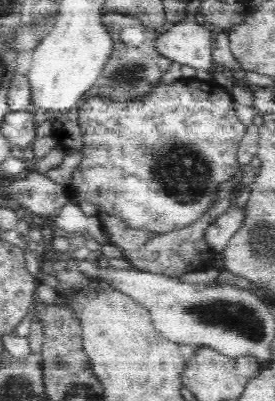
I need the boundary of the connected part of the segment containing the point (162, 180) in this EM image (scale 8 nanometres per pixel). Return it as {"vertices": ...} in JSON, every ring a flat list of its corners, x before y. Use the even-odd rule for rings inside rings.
{"vertices":[[181,79,173,84,159,84,151,94,147,94,147,98,141,98,139,102,127,102,127,106,123,106,123,102,107,102,105,97,93,96,83,100,78,110,78,125,82,132,83,141,81,150,83,157,79,166,72,173,71,184,67,188,69,200,75,203,89,202,89,204,100,207,100,210,107,210,109,216,120,217,123,221,127,221,127,224,133,228,152,233,170,233,195,222,207,212,207,209,216,200,217,186,221,182,230,181,239,172,240,164,237,155,246,127,239,121,231,101,233,101,233,97,223,87,214,84,213,81,202,84,195,79]]}

